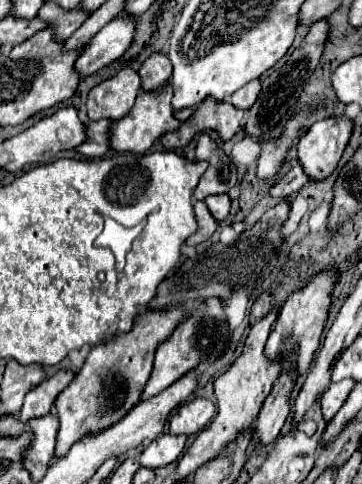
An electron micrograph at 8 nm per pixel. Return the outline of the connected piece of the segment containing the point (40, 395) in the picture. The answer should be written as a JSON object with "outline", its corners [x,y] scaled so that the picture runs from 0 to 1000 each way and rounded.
{"outline":[[[166,762],[155,775],[133,779],[110,795],[99,795],[99,804],[88,804],[66,820],[55,866],[77,870],[88,862],[116,862],[122,853],[138,853],[138,845],[149,841],[149,824],[160,820],[160,812],[177,800],[193,795],[199,783],[204,783],[204,771],[193,762]]]}

